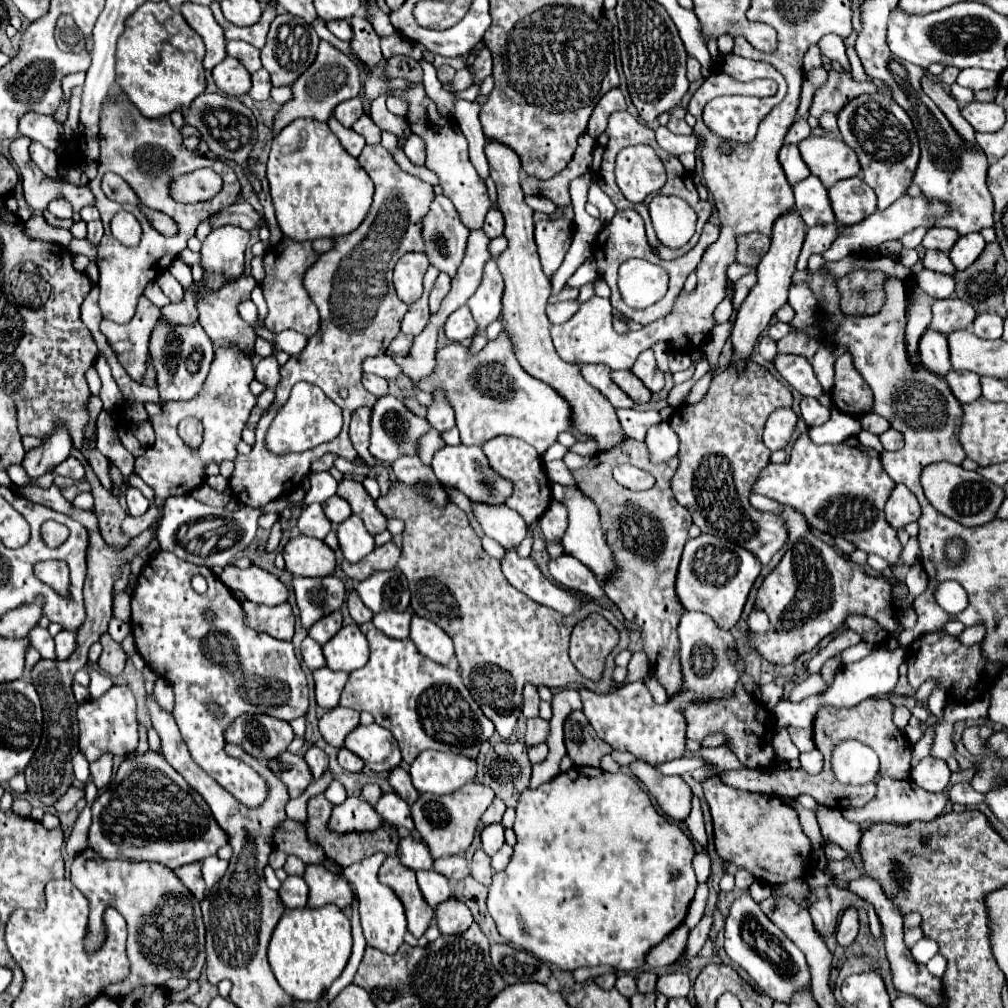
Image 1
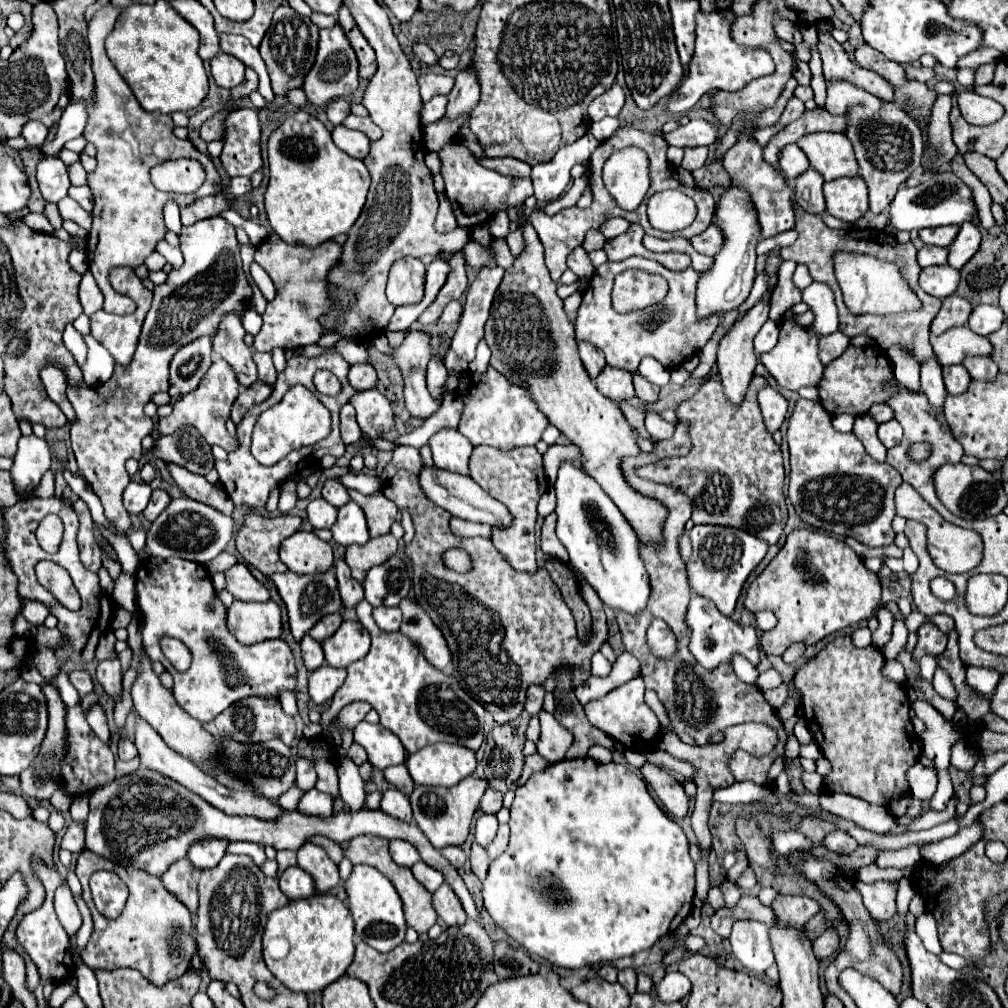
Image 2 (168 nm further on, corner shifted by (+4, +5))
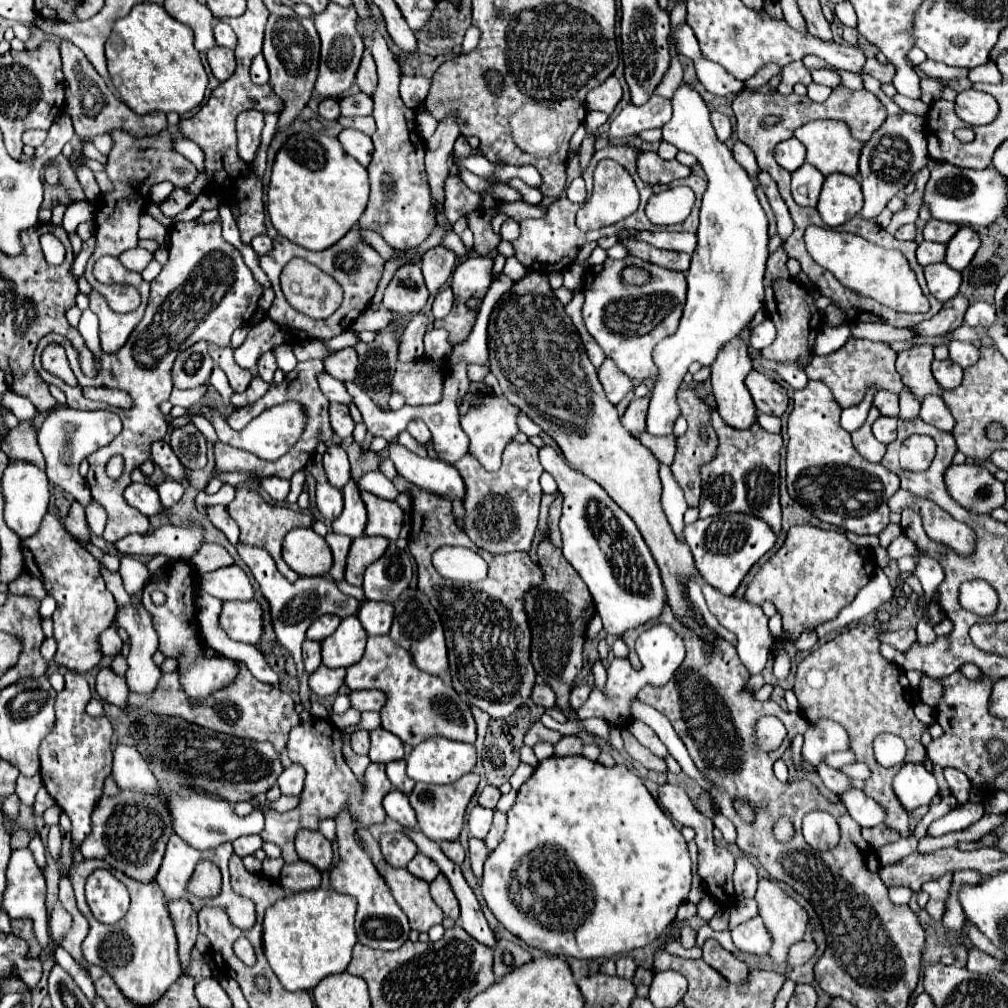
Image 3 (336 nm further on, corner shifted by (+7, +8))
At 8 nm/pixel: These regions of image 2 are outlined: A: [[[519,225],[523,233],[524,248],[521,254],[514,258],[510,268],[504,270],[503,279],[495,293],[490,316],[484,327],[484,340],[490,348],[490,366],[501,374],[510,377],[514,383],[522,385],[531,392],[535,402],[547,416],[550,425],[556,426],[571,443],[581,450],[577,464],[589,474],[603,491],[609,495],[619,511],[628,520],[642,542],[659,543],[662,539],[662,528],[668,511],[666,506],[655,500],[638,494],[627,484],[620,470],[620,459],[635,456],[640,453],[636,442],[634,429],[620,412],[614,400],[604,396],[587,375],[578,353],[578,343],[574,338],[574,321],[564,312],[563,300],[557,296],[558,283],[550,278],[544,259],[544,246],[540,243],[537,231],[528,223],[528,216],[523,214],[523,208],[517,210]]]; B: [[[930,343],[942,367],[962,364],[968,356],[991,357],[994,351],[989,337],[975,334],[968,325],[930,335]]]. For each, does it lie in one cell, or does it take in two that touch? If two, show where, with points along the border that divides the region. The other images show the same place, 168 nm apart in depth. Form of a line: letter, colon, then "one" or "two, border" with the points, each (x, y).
A: one
B: one

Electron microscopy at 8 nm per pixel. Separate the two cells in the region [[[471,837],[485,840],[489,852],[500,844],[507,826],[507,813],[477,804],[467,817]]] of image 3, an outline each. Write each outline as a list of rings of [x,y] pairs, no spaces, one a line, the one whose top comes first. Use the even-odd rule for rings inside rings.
[[[477,804],[467,817],[468,830],[471,837],[486,840],[493,822],[494,810]]]
[[[494,810],[492,826],[485,840],[489,852],[494,851],[500,844],[500,841],[506,832],[506,826],[507,813],[502,813],[500,810]]]

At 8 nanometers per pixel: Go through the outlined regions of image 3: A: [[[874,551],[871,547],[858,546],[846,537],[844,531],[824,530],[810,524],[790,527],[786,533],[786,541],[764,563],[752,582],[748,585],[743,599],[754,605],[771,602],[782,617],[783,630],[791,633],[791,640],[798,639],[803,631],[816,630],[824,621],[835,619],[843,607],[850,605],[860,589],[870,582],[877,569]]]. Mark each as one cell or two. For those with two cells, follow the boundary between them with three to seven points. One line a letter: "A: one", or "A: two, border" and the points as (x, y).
A: one

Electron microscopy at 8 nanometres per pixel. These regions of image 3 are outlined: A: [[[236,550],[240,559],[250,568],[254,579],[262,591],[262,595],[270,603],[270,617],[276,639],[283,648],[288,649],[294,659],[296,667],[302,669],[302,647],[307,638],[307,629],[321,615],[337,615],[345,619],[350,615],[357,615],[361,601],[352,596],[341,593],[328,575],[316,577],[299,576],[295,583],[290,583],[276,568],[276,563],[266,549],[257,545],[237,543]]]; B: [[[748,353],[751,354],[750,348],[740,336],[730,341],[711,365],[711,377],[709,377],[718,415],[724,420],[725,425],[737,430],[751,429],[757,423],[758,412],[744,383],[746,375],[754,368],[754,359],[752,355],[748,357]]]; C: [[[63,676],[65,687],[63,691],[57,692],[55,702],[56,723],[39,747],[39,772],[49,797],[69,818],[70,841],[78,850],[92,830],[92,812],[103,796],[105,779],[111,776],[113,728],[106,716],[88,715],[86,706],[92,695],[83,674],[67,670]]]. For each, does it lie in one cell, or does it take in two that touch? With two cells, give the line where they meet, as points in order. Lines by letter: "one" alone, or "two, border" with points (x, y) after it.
A: one
B: one
C: one

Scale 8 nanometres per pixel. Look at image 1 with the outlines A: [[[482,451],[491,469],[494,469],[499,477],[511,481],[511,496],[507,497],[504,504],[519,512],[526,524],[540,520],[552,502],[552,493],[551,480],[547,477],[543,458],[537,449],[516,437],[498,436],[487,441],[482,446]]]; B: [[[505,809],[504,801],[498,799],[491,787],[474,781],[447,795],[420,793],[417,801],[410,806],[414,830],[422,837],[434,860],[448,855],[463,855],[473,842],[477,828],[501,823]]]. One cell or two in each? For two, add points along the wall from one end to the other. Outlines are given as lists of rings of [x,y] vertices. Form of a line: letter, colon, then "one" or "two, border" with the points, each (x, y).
A: one
B: two, border (495, 795), (482, 812), (479, 820), (480, 824)

